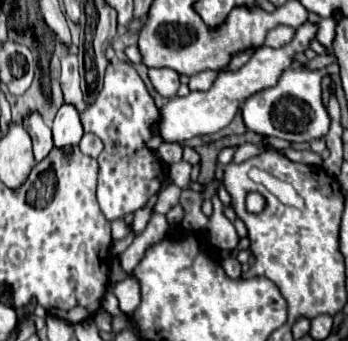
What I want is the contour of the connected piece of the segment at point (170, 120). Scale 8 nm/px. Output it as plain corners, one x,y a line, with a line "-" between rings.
306,21
304,25
300,25
294,33
294,39
290,43
286,43
284,47
272,49
272,47
260,47
256,49
256,53
250,57
250,61
234,73
220,73
216,83
210,87
210,91
192,91
186,97
172,97
162,109
162,125
154,127
156,135
162,135
164,141
176,143
176,141
184,141
196,135
206,135
206,133
216,133
220,129
224,129
234,115
238,113
238,107
252,97
252,93
258,93
260,89
268,89
272,85
276,85
276,81
280,79
280,73
284,73
296,53
302,53
310,47
310,41
316,39
318,33
318,25

